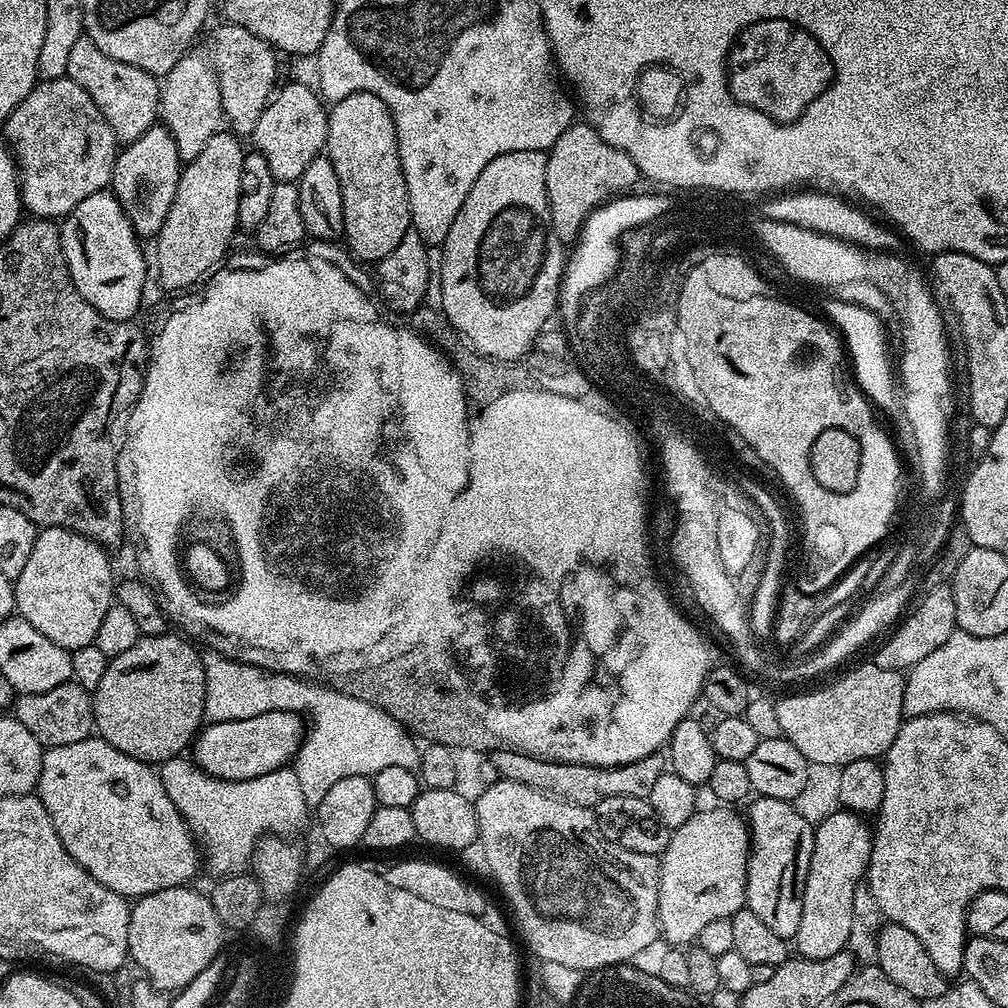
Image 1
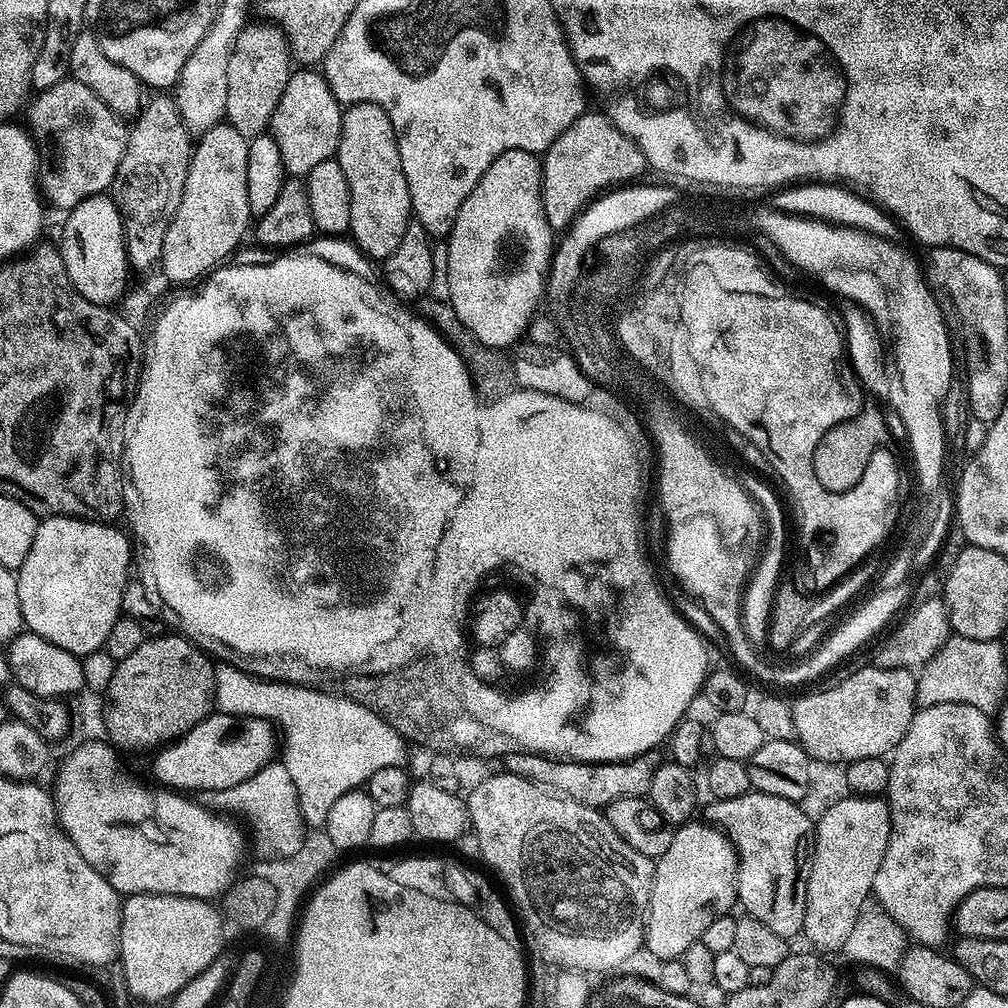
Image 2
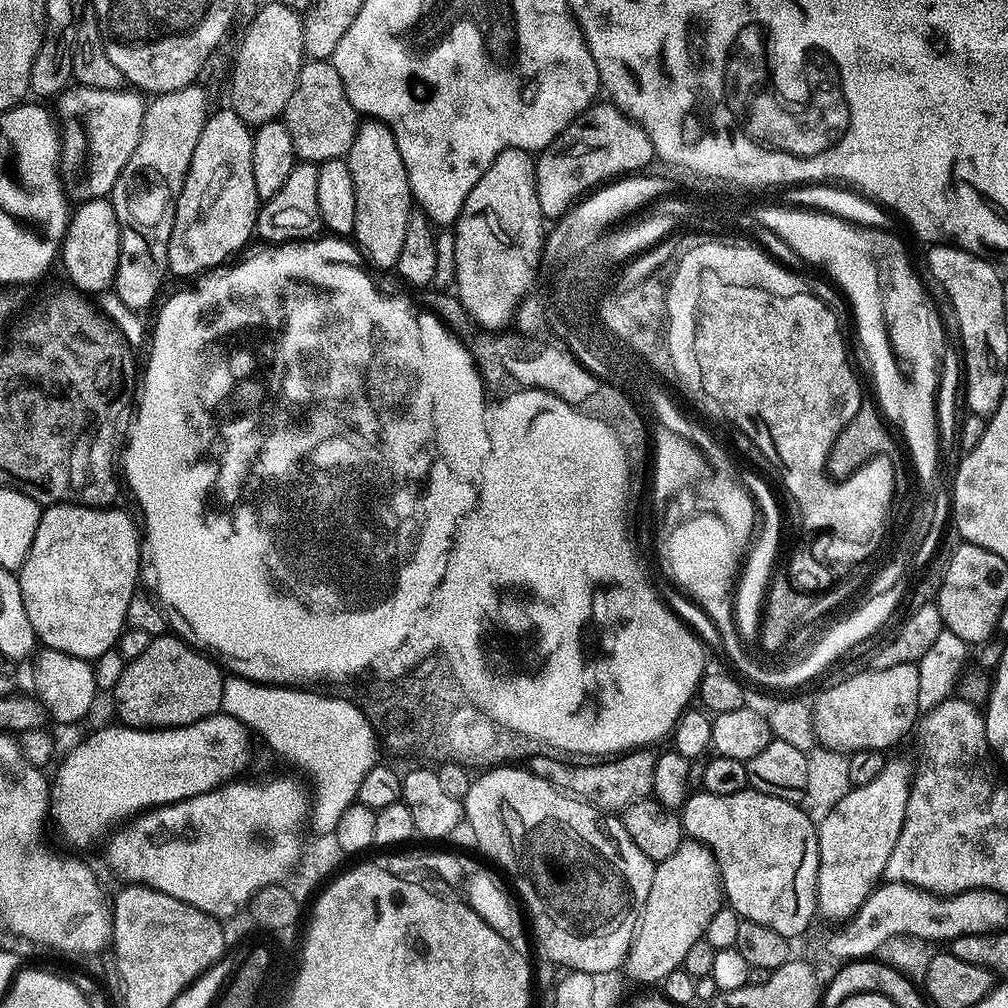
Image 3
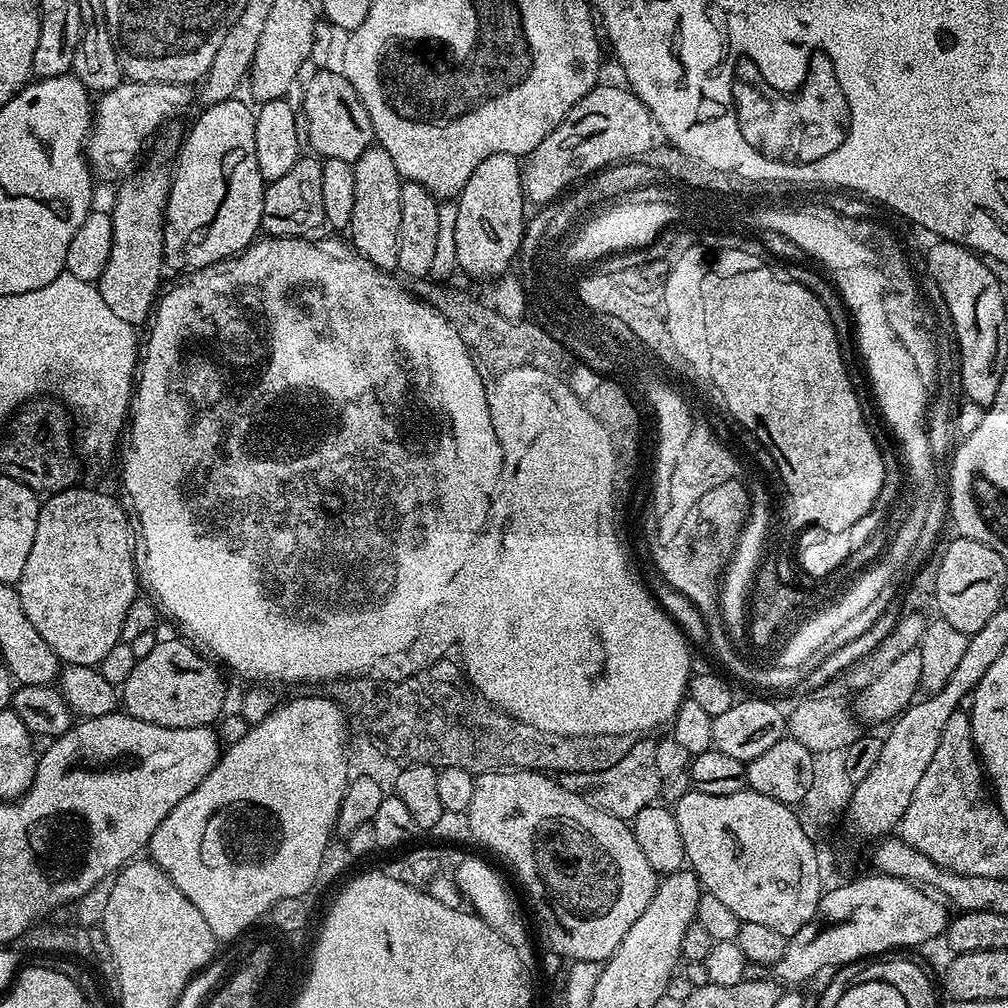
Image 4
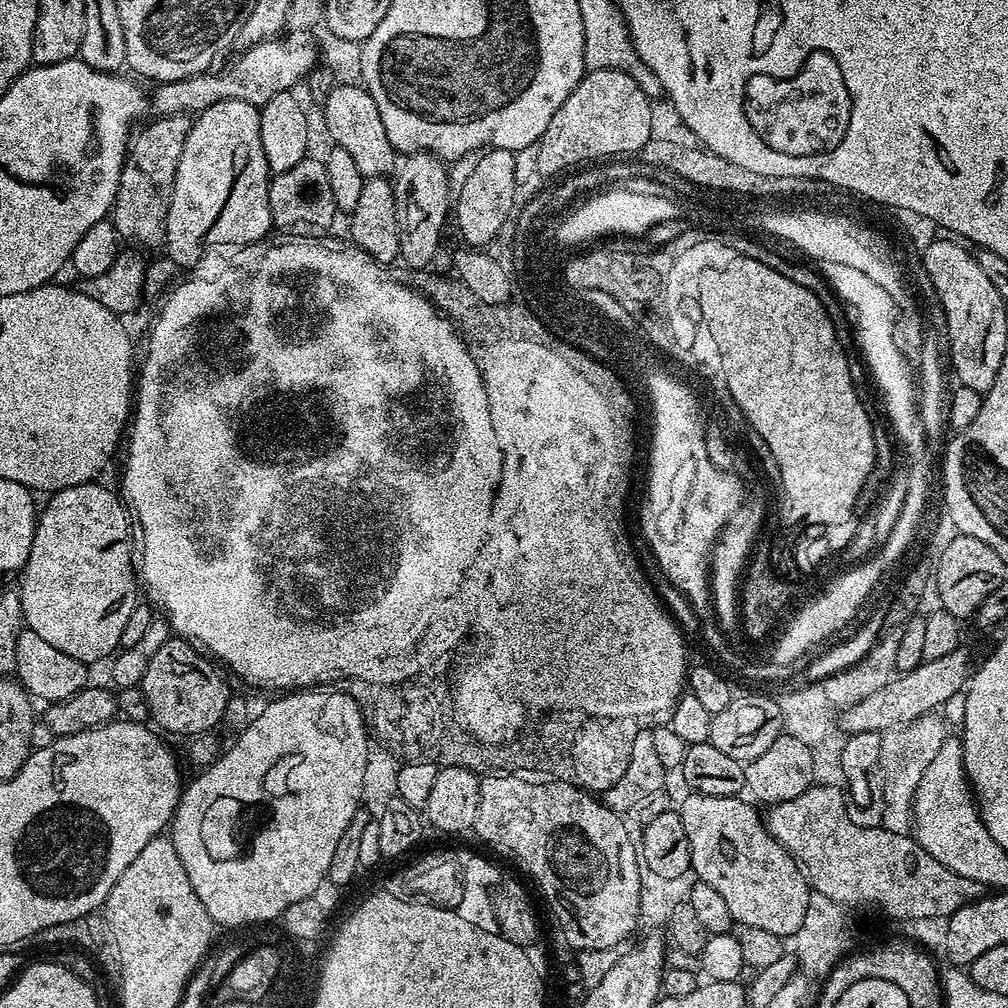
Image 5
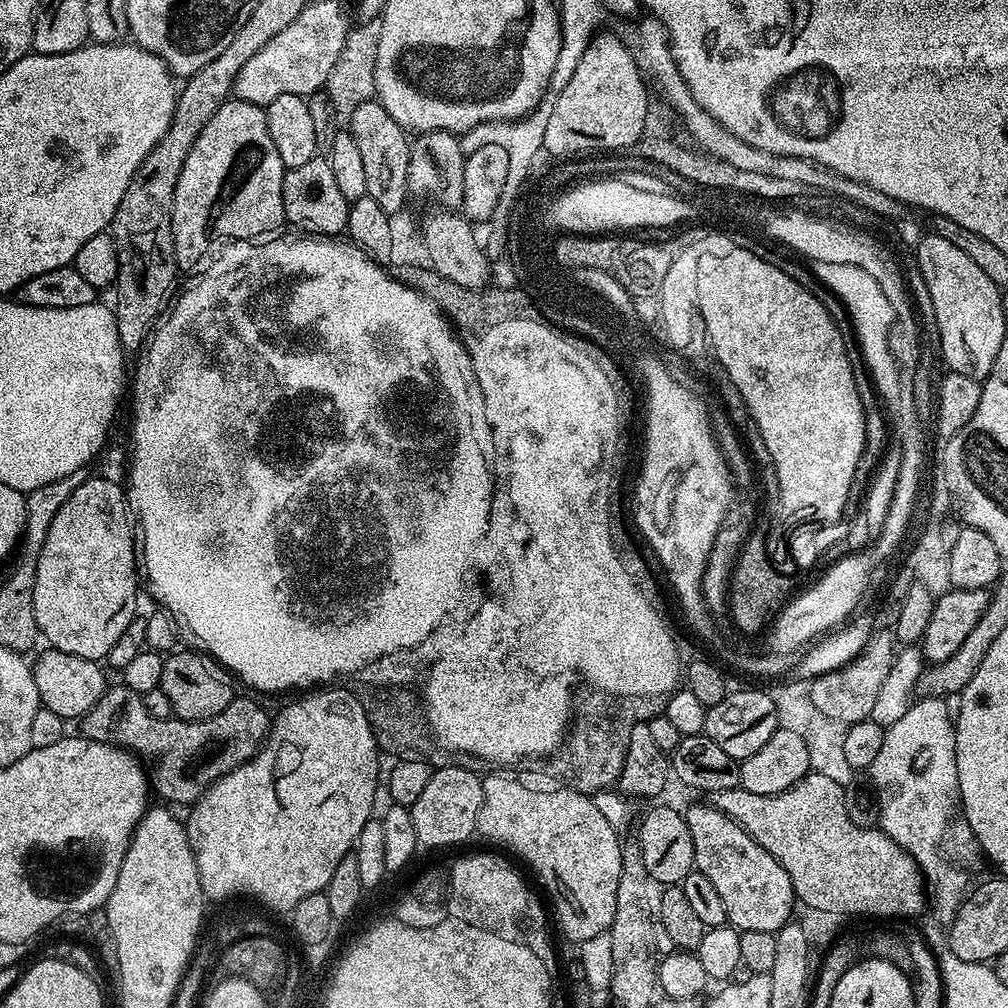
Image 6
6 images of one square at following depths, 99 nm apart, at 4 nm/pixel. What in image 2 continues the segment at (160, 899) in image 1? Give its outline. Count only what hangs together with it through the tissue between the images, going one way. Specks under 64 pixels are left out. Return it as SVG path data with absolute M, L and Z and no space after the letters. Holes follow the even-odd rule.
M144 892L120 905L120 950L128 994L133 1001L168 1002L225 951L224 917L215 903L189 896Z

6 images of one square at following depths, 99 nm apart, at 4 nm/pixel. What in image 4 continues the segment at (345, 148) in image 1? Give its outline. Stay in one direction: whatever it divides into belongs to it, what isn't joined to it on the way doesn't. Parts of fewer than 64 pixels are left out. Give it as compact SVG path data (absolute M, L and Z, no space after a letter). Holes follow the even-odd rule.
M379 146L367 148L352 165L354 170L354 214L350 214L347 235L352 235L352 244L357 253L365 260L378 266L382 271L391 273L398 262L398 230L402 230L402 177L398 174L398 166L386 154L386 150Z

